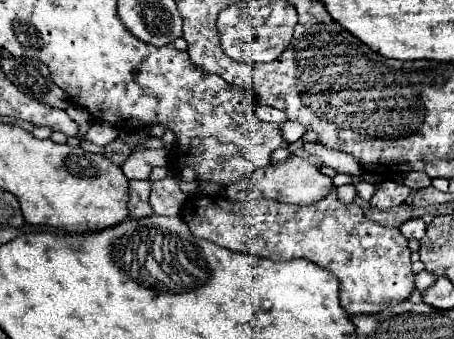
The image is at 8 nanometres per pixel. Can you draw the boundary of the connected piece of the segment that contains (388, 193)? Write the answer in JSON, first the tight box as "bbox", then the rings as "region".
{"bbox":[370,182,410,210],"region":[[[382,182],[382,184],[376,186],[374,196],[370,198],[370,206],[380,208],[380,210],[386,210],[386,208],[404,204],[404,198],[408,198],[408,194],[410,194],[410,188],[404,186],[404,184]]]}

